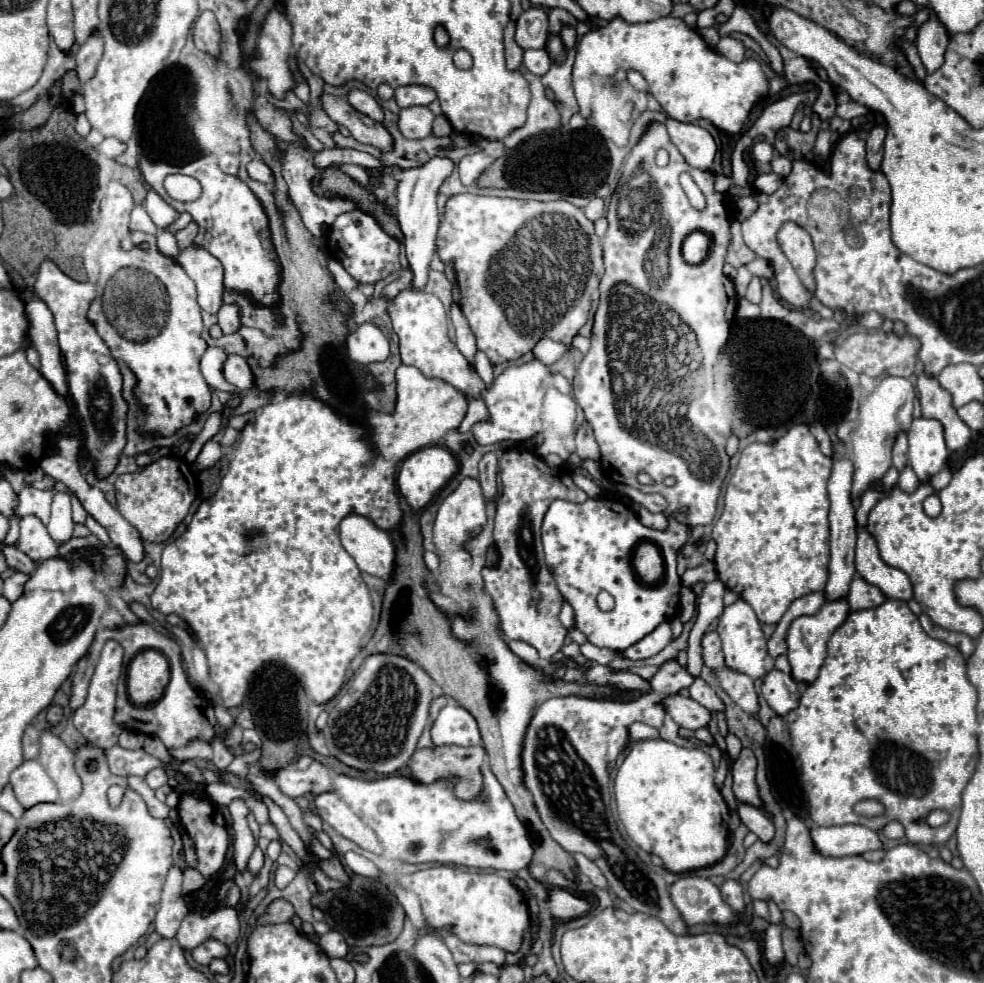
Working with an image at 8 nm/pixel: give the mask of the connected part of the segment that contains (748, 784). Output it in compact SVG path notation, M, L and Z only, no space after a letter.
M742 749L734 767L732 767L732 791L736 795L736 799L740 803L752 805L756 809L760 809L768 819L772 819L772 815L764 809L764 801L760 797L758 791L758 783L756 783L756 757L750 749Z

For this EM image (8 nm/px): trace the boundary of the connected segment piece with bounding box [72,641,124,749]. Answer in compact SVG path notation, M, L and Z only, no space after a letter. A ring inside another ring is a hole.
M108 641L102 649L102 657L98 661L98 667L92 675L90 681L90 689L88 689L88 697L86 703L74 711L72 721L74 727L86 737L88 743L98 745L102 749L110 749L112 745L118 743L118 737L122 733L122 727L114 721L114 711L116 711L116 685L118 685L118 677L122 673L122 657L124 657L124 649L118 641Z

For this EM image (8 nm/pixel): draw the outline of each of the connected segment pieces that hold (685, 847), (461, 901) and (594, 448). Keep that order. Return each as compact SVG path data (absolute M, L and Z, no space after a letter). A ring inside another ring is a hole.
M664 739L634 745L634 749L628 753L628 757L618 769L614 781L614 795L620 821L624 823L628 837L640 849L658 855L668 871L686 873L692 869L708 867L724 857L731 815L722 815L722 807L726 807L726 803L718 787L714 785L714 765L708 753L700 749L686 749Z
M436 865L412 875L404 875L398 883L420 897L422 913L430 929L446 927L470 945L492 945L506 953L516 953L522 945L522 935L530 927L530 911L518 889L496 873L464 871L452 865Z
M584 421L576 431L576 453L580 455L580 459L600 459L600 447L592 437L592 427L588 425L588 421Z

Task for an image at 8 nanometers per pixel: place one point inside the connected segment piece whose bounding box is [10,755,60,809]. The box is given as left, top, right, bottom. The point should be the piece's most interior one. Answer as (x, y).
(31, 783)

